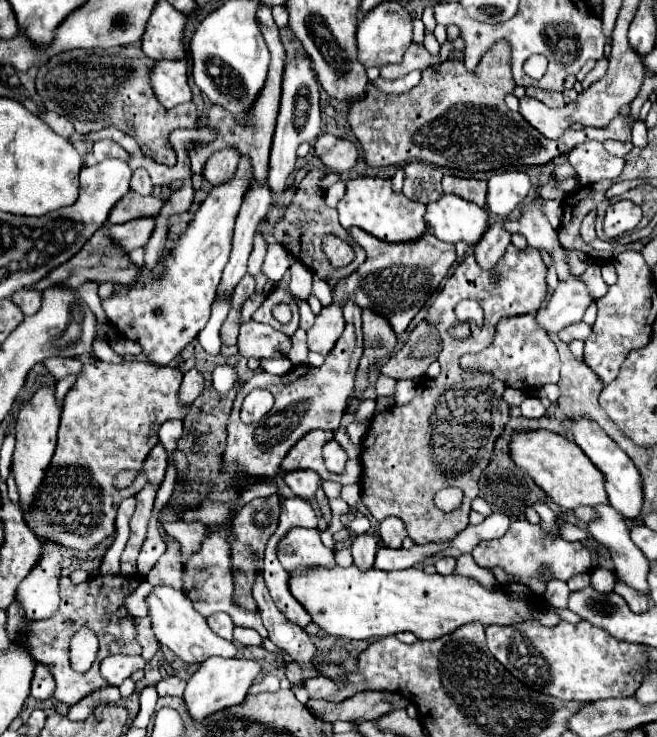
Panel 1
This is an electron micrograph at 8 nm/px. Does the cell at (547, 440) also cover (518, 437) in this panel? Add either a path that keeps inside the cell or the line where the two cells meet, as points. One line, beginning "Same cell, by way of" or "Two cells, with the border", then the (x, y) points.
Same cell, by way of (532, 445)

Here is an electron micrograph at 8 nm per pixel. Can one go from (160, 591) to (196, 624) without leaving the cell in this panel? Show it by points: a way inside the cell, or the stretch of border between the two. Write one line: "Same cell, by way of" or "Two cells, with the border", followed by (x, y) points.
Same cell, by way of (175, 613)

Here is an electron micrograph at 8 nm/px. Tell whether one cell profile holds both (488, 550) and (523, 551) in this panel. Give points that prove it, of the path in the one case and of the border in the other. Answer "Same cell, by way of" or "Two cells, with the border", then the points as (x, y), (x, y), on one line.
Same cell, by way of (505, 554)

